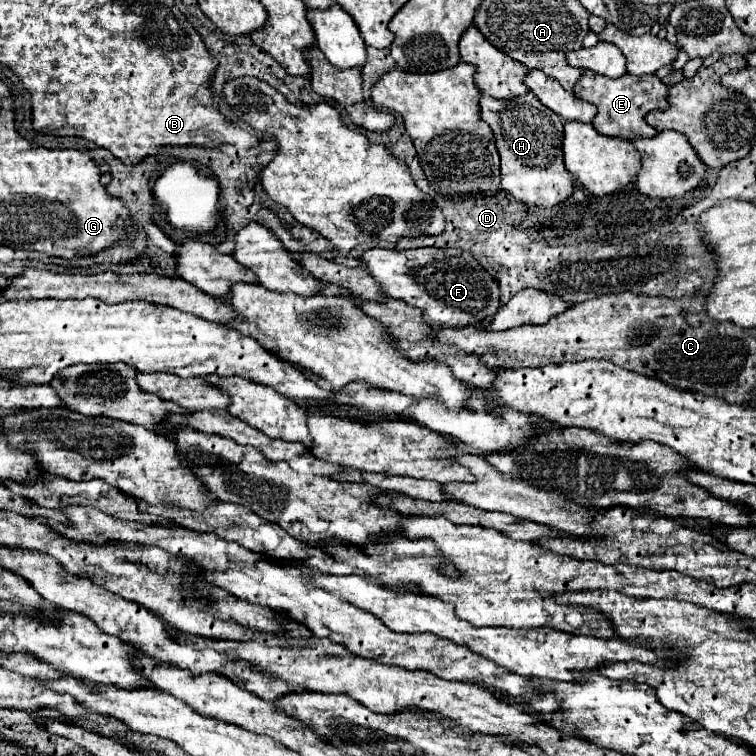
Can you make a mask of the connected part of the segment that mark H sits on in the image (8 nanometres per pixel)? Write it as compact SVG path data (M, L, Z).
M527 92L517 98L499 100L493 96L481 96L479 100L481 120L487 122L495 134L495 146L501 158L501 184L515 200L535 206L555 206L567 200L573 192L573 180L563 164L563 120L549 108L545 108L533 92Z

